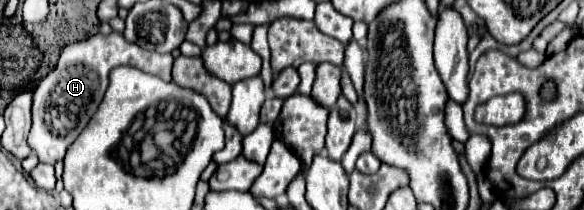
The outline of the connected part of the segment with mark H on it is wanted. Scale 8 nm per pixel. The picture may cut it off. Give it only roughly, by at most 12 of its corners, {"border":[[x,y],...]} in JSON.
{"border":[[121,33],[71,43],[33,93],[41,163],[95,115],[119,65],[173,81],[173,57]]}

